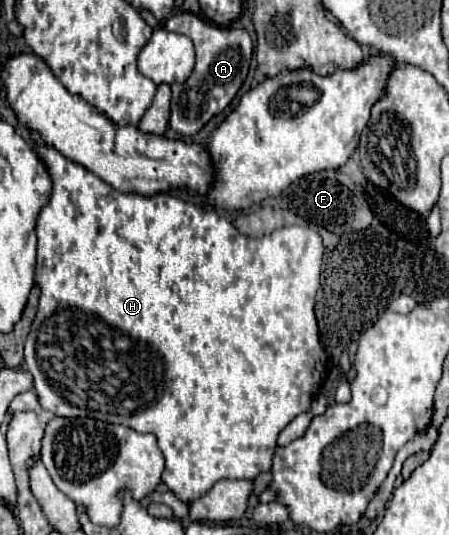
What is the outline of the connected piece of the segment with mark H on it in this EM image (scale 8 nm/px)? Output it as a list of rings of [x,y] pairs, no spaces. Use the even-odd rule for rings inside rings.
[[[43,146],[39,150],[39,158],[47,164],[49,168],[49,174],[51,174],[51,180],[53,180],[53,194],[51,194],[51,200],[49,204],[41,210],[39,214],[39,220],[37,220],[37,282],[41,286],[41,298],[39,298],[39,308],[37,308],[37,316],[33,320],[33,326],[31,326],[31,332],[29,332],[29,338],[25,342],[25,366],[27,370],[33,374],[35,378],[35,390],[37,390],[37,396],[39,396],[39,402],[43,406],[43,410],[49,410],[53,412],[55,416],[67,416],[67,418],[77,418],[77,416],[89,416],[89,418],[95,418],[95,420],[101,420],[101,422],[109,422],[109,424],[123,424],[123,426],[129,426],[137,432],[151,432],[157,436],[159,440],[159,450],[163,452],[165,456],[165,470],[163,470],[163,476],[161,476],[161,482],[181,500],[181,502],[187,502],[191,504],[193,500],[205,496],[213,484],[217,480],[223,480],[223,478],[237,478],[237,480],[253,480],[257,474],[261,472],[267,472],[271,468],[271,458],[273,458],[273,450],[275,450],[275,444],[277,444],[277,436],[279,432],[297,416],[297,414],[303,414],[303,412],[309,412],[311,408],[311,402],[313,398],[317,396],[319,388],[321,388],[321,382],[325,378],[325,370],[321,370],[321,358],[325,354],[325,348],[319,340],[319,326],[317,326],[317,318],[315,318],[315,296],[317,296],[317,290],[321,286],[321,258],[323,258],[323,244],[321,244],[321,236],[311,230],[311,228],[303,228],[303,226],[285,226],[281,230],[275,230],[273,234],[269,236],[263,236],[263,238],[249,238],[245,234],[241,234],[227,218],[219,216],[217,212],[213,210],[203,210],[201,206],[193,206],[189,202],[183,202],[181,198],[175,198],[171,194],[155,194],[153,198],[145,198],[145,196],[139,196],[139,194],[121,194],[117,192],[113,186],[109,186],[107,182],[103,182],[101,178],[97,178],[95,174],[91,174],[89,170],[85,170],[83,166],[79,164],[73,164],[69,162],[63,154],[59,154],[55,148],[49,148],[49,146]]]

